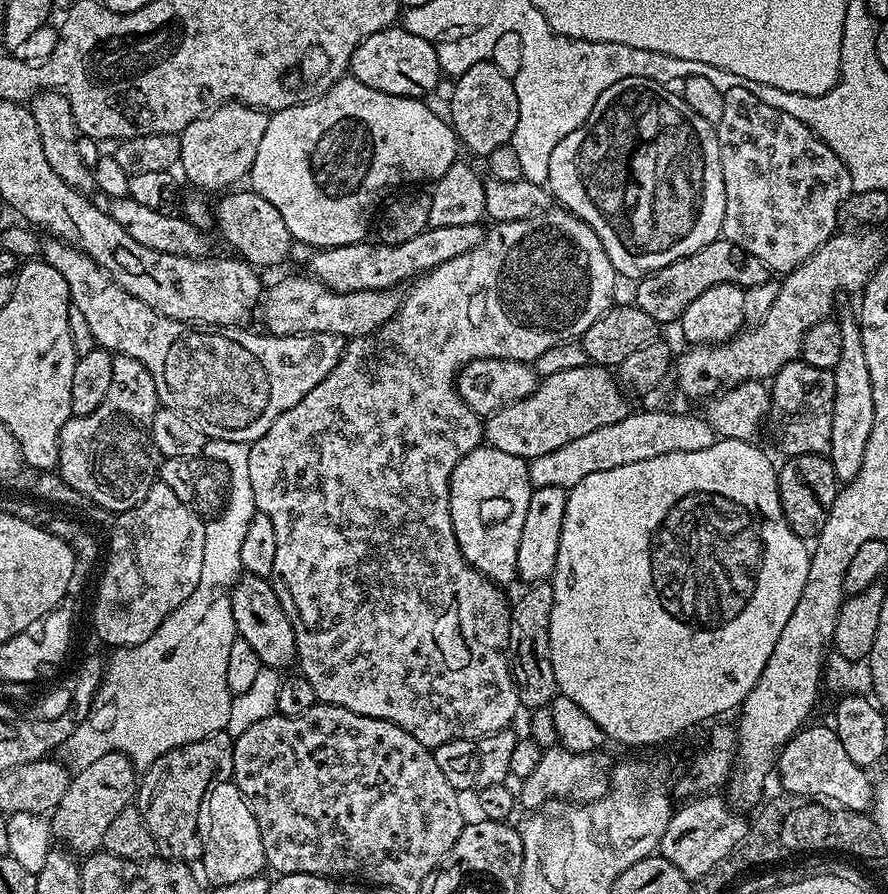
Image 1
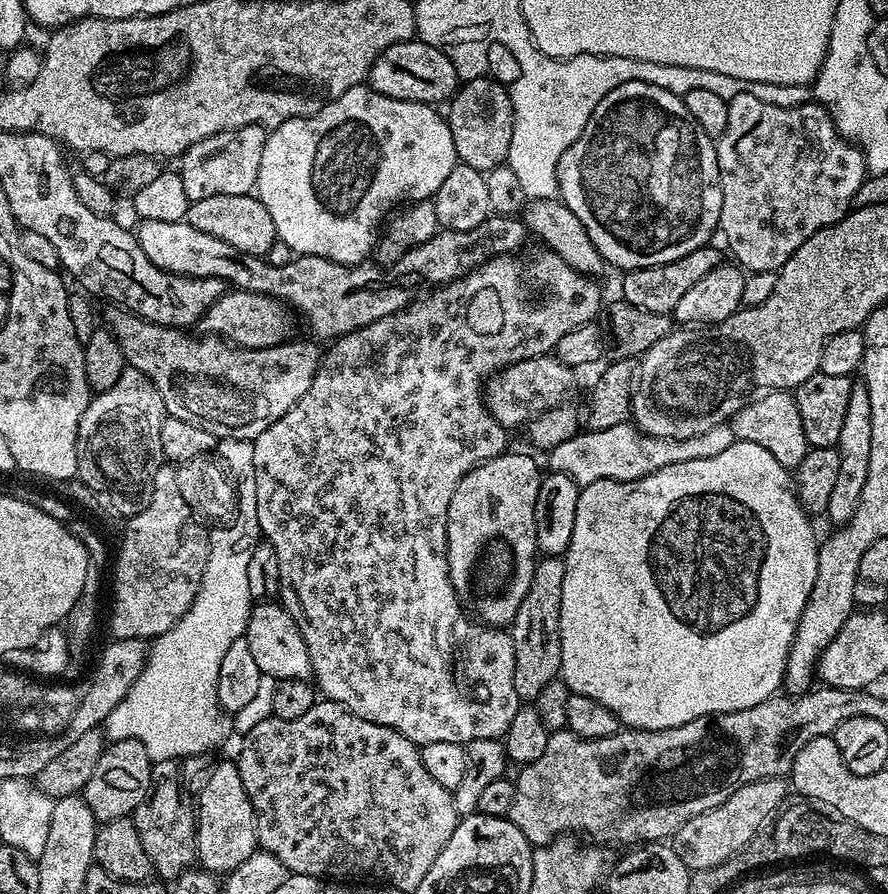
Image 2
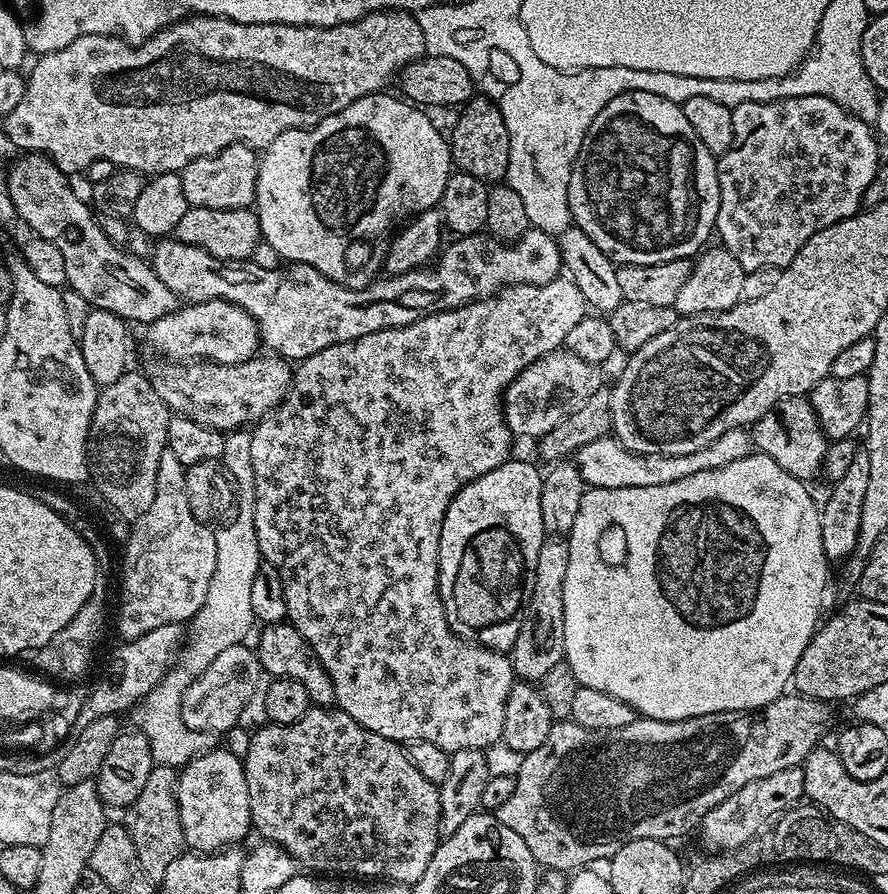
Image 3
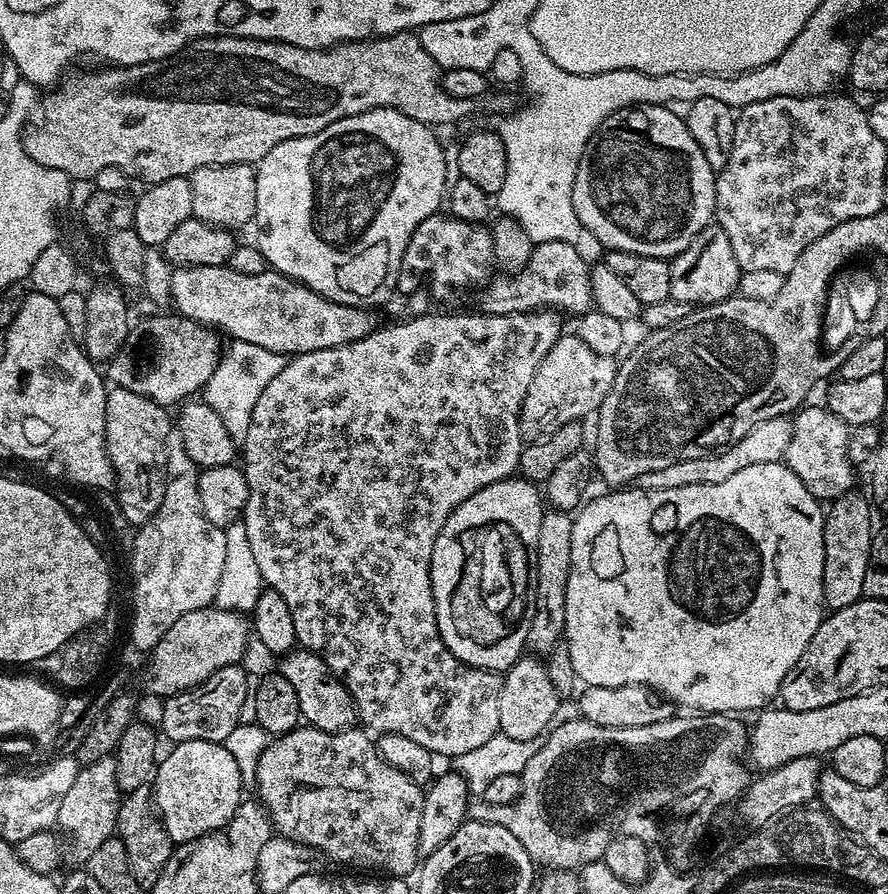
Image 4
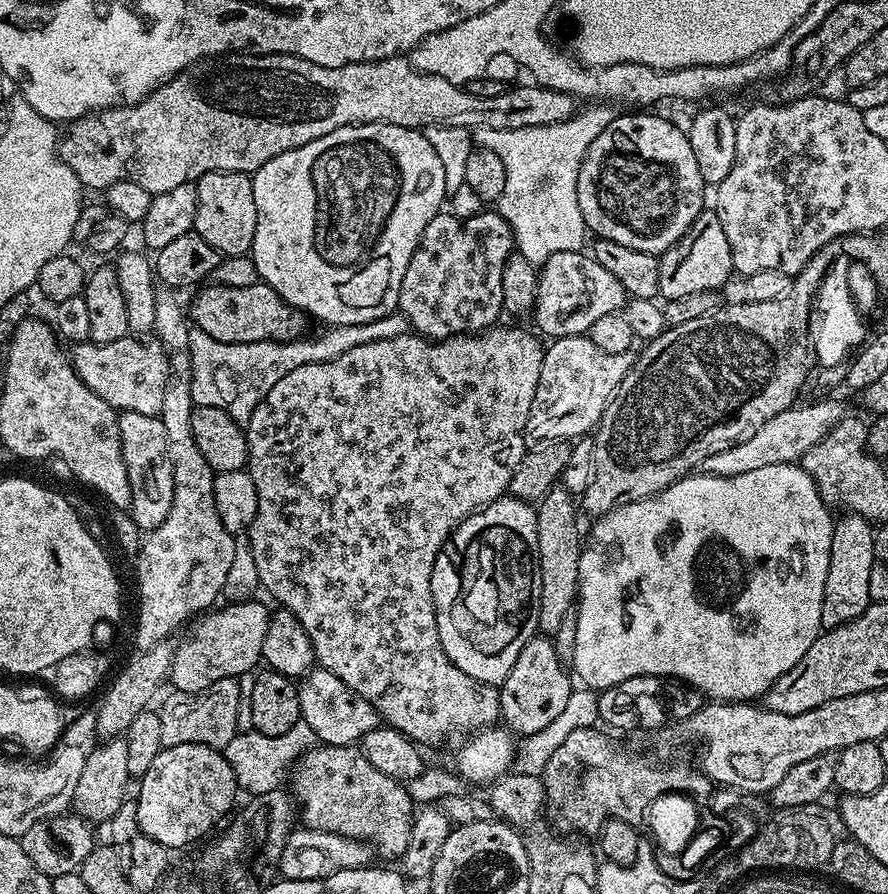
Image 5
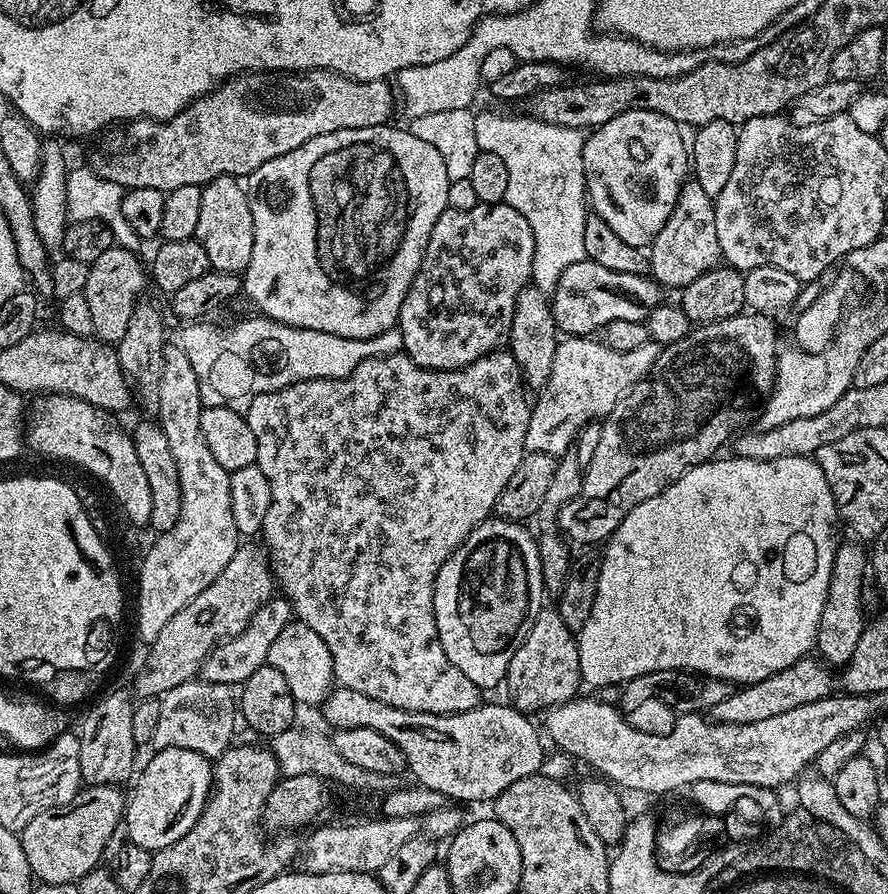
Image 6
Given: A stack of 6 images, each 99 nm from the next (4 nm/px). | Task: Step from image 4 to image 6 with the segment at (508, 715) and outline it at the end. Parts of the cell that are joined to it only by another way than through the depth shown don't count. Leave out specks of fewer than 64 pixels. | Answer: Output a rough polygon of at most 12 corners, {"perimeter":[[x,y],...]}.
{"perimeter":[[542,608],[507,668],[525,714],[565,704],[582,686],[579,643]]}

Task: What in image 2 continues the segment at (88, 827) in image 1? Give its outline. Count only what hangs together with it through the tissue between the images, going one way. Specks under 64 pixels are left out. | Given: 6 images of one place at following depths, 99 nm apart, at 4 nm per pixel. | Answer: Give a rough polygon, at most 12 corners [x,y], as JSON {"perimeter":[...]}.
{"perimeter":[[114,740],[82,795],[97,821],[131,817],[153,787],[137,740]]}

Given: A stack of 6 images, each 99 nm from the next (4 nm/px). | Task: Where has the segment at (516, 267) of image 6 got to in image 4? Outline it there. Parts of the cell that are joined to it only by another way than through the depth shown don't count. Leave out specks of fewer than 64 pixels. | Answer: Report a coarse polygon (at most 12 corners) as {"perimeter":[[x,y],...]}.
{"perimeter":[[451,214],[423,220],[399,287],[433,294],[487,285],[492,234]]}

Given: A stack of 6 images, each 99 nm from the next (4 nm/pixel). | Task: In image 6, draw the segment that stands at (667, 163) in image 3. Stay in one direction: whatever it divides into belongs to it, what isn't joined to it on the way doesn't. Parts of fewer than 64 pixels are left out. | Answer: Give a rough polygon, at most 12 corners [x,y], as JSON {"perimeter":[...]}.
{"perimeter":[[654,110],[585,139],[591,211],[644,250],[689,179],[681,125]]}

